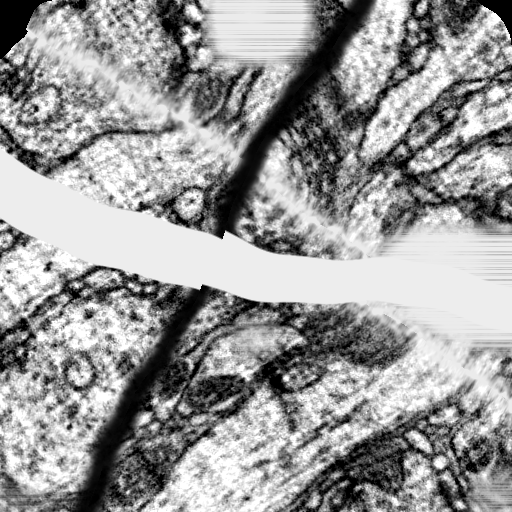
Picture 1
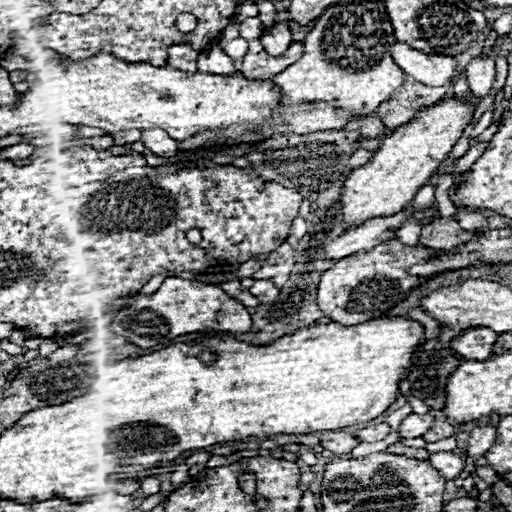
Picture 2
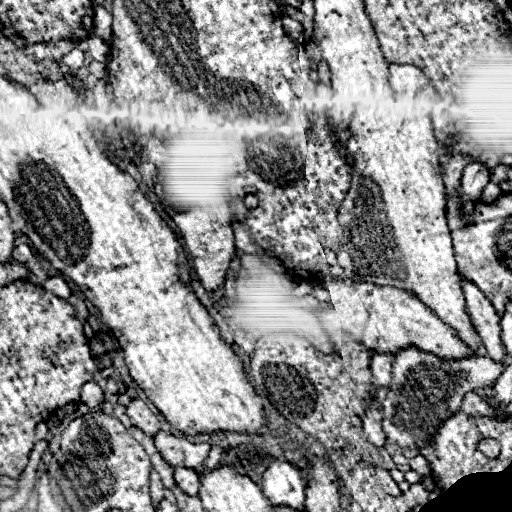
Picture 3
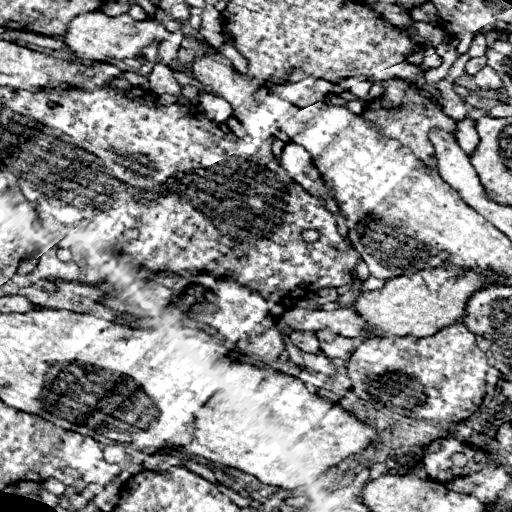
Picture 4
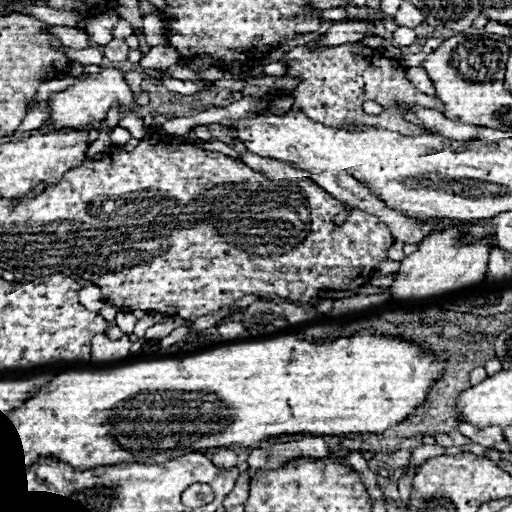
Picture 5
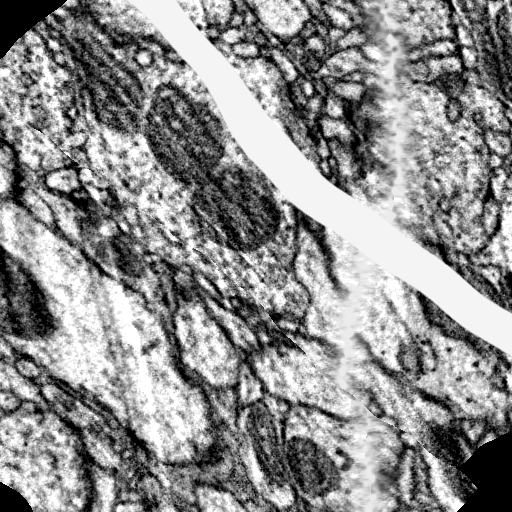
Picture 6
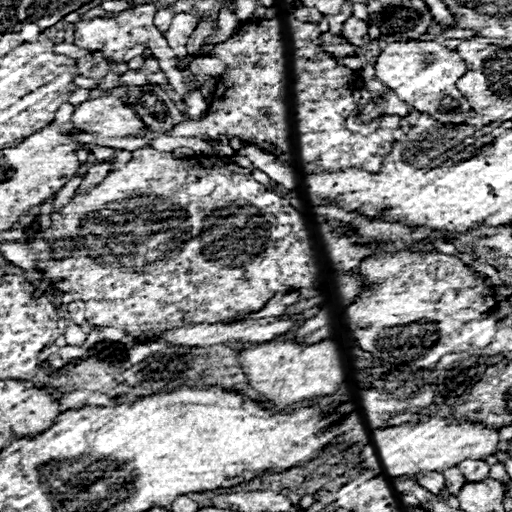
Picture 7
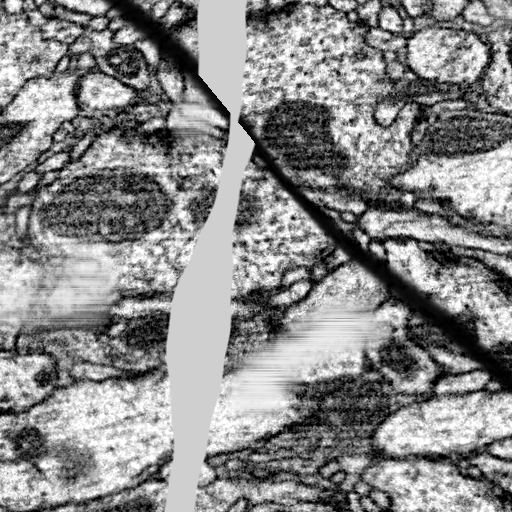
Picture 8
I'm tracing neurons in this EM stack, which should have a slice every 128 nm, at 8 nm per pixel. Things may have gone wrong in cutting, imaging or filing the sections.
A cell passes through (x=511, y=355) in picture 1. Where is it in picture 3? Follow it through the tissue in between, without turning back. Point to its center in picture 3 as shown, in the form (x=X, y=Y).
(x=192, y=505)

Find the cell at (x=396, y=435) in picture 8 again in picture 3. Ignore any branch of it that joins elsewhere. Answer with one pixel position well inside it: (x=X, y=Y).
(x=235, y=506)

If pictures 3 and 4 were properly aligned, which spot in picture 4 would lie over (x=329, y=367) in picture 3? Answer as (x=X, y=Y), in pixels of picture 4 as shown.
(x=415, y=343)

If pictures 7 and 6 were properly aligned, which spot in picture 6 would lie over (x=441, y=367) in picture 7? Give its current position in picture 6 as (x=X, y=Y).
(x=311, y=511)

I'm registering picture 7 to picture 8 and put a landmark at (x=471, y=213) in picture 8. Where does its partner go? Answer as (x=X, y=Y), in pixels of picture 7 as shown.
(x=465, y=219)

